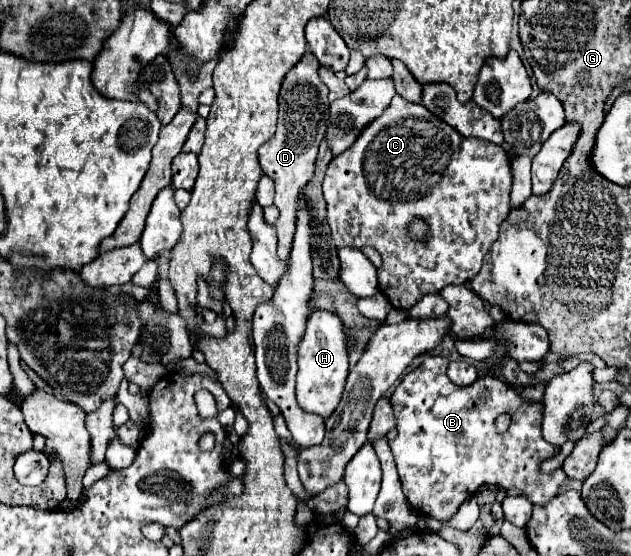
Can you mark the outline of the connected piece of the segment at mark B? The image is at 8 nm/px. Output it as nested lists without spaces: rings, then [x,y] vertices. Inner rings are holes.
[[[429,355],[421,367],[407,373],[399,387],[391,395],[391,403],[397,417],[397,439],[391,441],[391,451],[397,463],[397,471],[401,477],[403,493],[409,505],[435,519],[449,519],[459,505],[471,497],[481,485],[497,485],[501,489],[517,489],[535,505],[545,505],[559,495],[561,485],[567,481],[563,467],[557,469],[553,475],[541,473],[541,463],[559,455],[561,449],[555,449],[549,441],[543,439],[541,423],[543,423],[543,403],[527,401],[515,387],[507,385],[505,381],[487,375],[479,377],[473,385],[459,387],[447,377],[449,361],[445,357]],[[501,413],[511,415],[511,427],[505,433],[495,431],[495,419]]]

